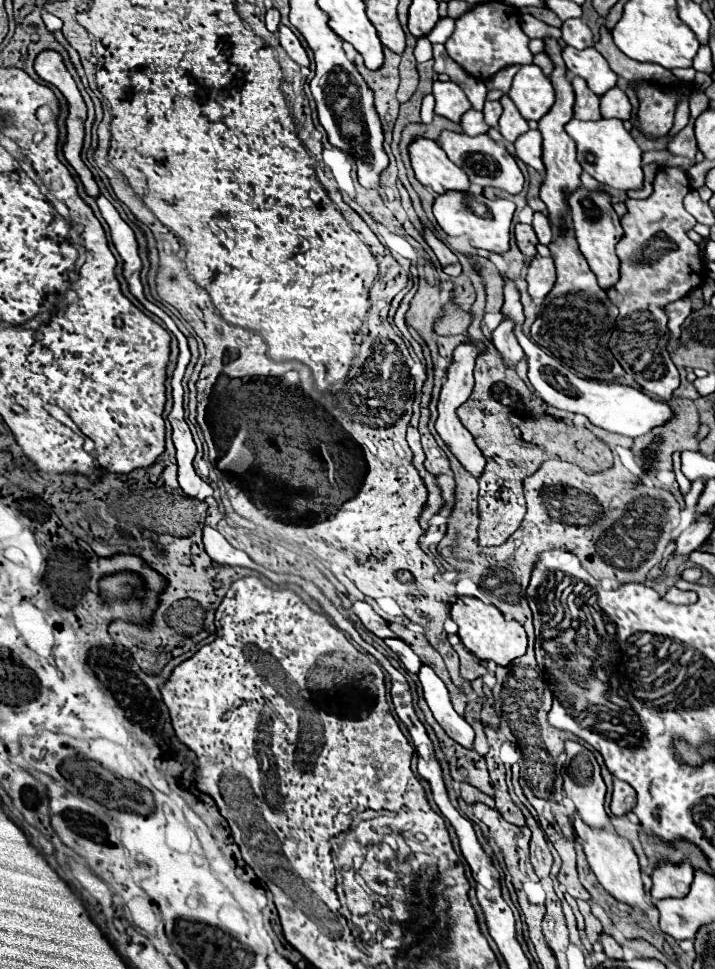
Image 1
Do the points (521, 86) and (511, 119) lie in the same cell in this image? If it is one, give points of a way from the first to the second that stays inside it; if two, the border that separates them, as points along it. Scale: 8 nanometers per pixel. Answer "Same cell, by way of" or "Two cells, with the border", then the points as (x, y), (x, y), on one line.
Two cells, with the border (507, 94), (514, 102), (514, 105), (516, 105), (517, 110), (522, 114), (522, 117), (528, 122)

